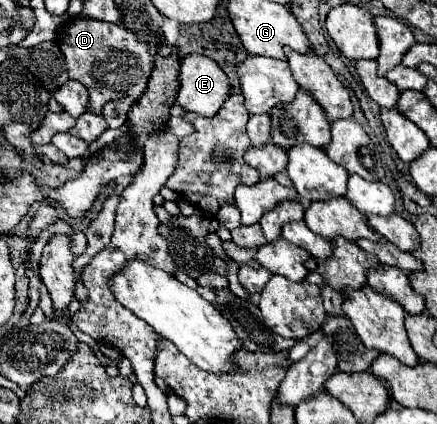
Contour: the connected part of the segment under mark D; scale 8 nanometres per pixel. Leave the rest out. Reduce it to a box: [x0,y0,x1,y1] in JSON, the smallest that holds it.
[57,20,153,110]

